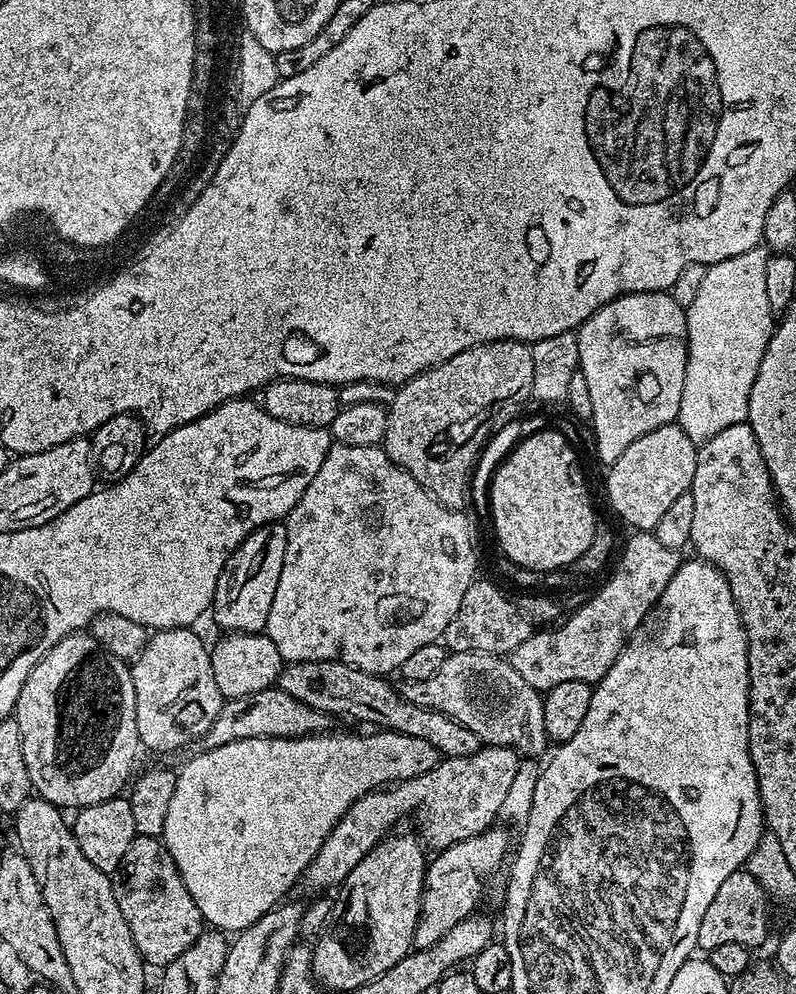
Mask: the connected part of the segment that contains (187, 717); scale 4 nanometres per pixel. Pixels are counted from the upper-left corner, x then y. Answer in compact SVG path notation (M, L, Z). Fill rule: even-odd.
M191 627L162 628L153 631L148 637L148 644L142 654L131 661L132 681L134 682L134 702L136 703L136 721L138 738L145 749L152 752L176 752L187 744L195 745L210 722L218 718L218 710L224 705L225 697L214 682L214 666L209 645Z

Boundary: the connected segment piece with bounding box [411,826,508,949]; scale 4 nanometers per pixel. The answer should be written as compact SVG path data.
M500 826L487 828L484 832L479 832L476 836L466 838L457 844L451 844L448 848L441 848L435 853L436 856L427 861L424 870L424 889L420 895L420 912L416 916L416 925L412 934L411 947L413 949L429 948L442 938L442 934L447 934L449 930L454 930L458 922L462 922L467 916L473 915L476 902L484 892L484 883L488 880L488 875L499 866L508 850L508 836L500 829Z

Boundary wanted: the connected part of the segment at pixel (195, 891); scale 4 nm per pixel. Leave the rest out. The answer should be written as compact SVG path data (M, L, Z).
M372 730L369 731L372 732L369 736L351 736L348 732L335 732L300 736L297 740L246 738L238 742L230 742L226 746L218 746L209 752L200 752L184 769L179 769L174 786L174 796L170 798L170 808L166 810L166 824L162 839L170 858L174 858L174 866L178 866L178 874L182 874L182 882L186 882L186 890L190 890L190 898L194 898L198 910L204 916L205 925L225 934L235 934L243 928L249 928L254 922L258 922L258 918L262 918L262 914L277 907L287 897L284 895L295 886L296 880L298 884L298 881L307 872L309 862L318 854L322 842L330 834L336 821L344 815L344 811L354 801L361 800L368 792L383 789L393 782L421 776L424 772L429 772L442 759L440 752L434 750L434 746L430 746L430 742L425 742L422 738L410 738L410 734Z

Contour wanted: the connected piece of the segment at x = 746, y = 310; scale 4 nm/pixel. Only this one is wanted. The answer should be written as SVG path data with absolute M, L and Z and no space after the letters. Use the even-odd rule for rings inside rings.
M757 246L746 250L746 254L709 264L698 295L686 309L688 365L678 423L697 446L714 438L714 434L722 434L726 426L743 424L748 419L750 390L774 331L774 313L766 299L769 255L768 248Z

